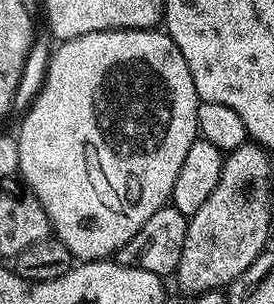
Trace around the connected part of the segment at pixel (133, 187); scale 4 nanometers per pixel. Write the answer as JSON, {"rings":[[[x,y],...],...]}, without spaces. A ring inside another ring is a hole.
{"rings":[[[165,30],[149,31],[97,31],[81,35],[75,39],[59,42],[53,48],[50,65],[47,69],[46,81],[37,99],[25,112],[22,128],[16,134],[18,144],[18,171],[27,183],[29,194],[34,195],[44,205],[44,213],[50,218],[53,234],[78,261],[106,261],[117,256],[118,250],[156,213],[156,209],[170,203],[172,185],[176,185],[176,173],[180,173],[180,165],[184,165],[184,157],[188,157],[188,149],[192,149],[194,140],[199,138],[196,113],[200,100],[196,93],[196,85],[192,85],[192,73],[188,73],[188,61],[184,61],[184,53],[176,49],[176,41],[167,35]]]}

